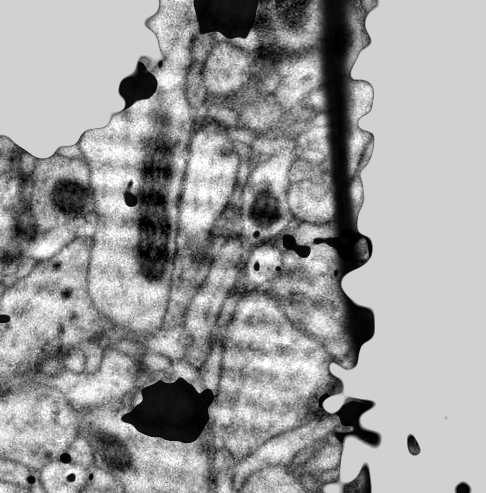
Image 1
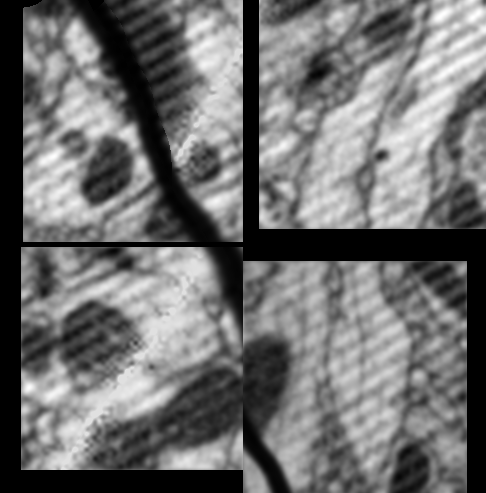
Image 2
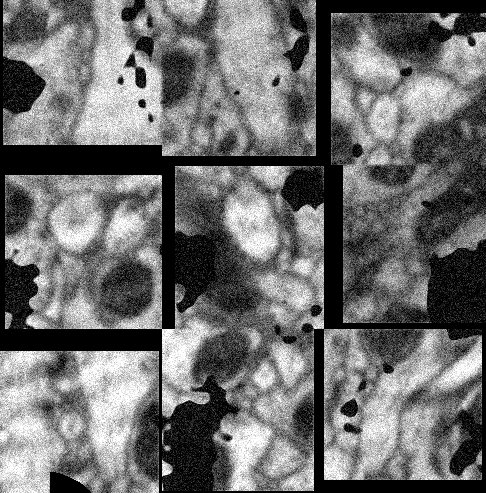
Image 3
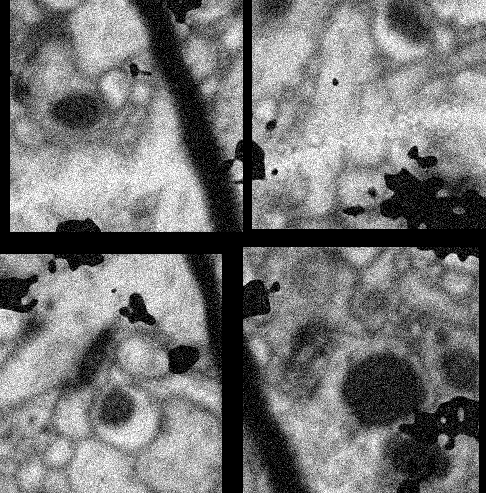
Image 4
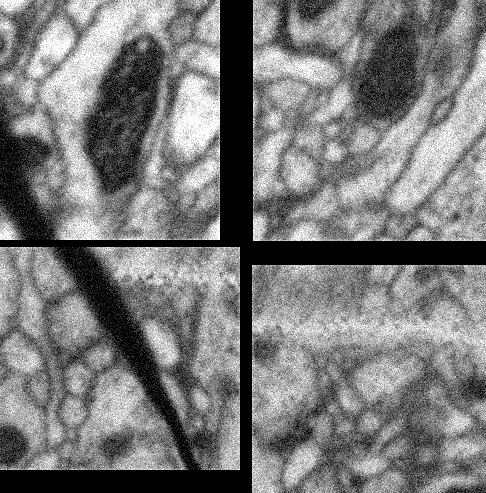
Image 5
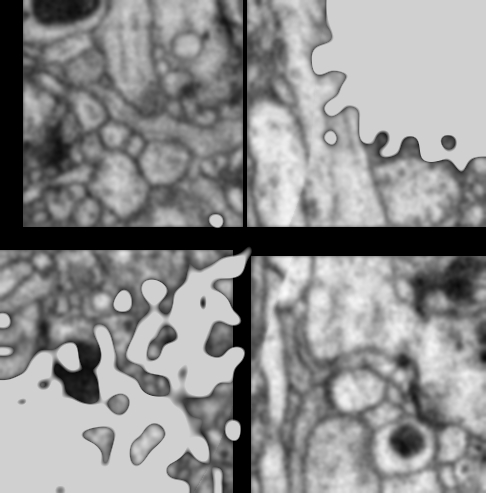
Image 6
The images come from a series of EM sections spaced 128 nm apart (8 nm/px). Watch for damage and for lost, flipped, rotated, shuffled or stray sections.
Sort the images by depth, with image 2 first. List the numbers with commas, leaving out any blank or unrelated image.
2, 3, 5, 1, 6, 4

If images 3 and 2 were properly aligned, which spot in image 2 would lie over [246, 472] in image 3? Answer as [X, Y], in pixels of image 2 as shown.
[134, 170]

